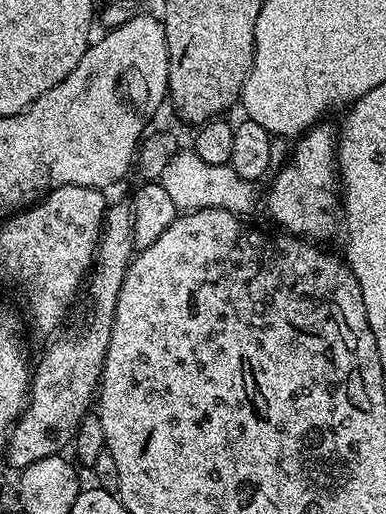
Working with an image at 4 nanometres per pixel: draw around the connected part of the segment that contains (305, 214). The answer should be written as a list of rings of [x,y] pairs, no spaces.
[[[317,123],[302,133],[293,142],[289,161],[273,174],[274,182],[266,193],[266,209],[275,221],[275,226],[295,237],[313,239],[315,242],[325,242],[325,237],[330,237],[340,229],[339,185],[340,170],[338,168],[338,138],[335,126]]]

